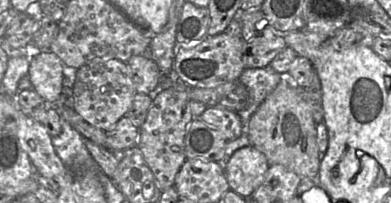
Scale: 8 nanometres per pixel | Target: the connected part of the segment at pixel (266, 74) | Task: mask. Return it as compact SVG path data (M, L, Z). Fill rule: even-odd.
M269 66L245 69L242 72L239 80L247 88L250 102L245 109L237 113L245 126L245 133L251 116L283 78L285 78L283 75L275 72Z

